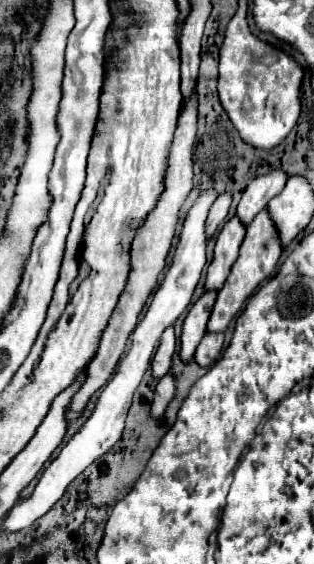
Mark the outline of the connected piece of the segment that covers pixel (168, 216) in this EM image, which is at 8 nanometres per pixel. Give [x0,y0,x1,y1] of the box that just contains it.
[65,93,197,423]

